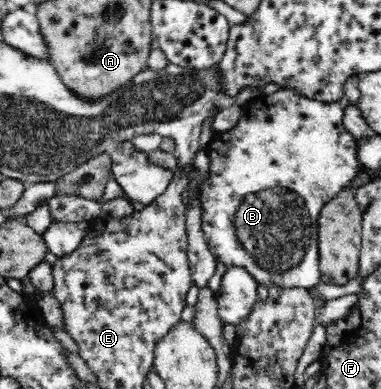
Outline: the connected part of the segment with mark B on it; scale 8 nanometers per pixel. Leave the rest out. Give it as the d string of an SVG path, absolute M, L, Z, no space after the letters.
M352 75L343 84L343 97L335 102L317 101L307 98L294 89L288 87L279 89L271 94L261 94L248 102L242 110L242 116L238 124L227 132L218 132L210 139L205 150L210 159L209 177L200 183L198 191L198 200L202 207L201 227L205 234L209 248L213 248L215 258L227 268L239 268L247 270L255 279L258 285L269 288L269 285L279 286L279 289L301 288L307 291L319 285L321 280L320 272L320 252L319 242L317 241L317 221L321 209L334 197L337 197L341 191L347 188L347 185L359 175L360 168L363 168L361 162L357 160L357 140L355 136L343 127L343 114L345 108L357 103L360 97L358 86L358 75Z

